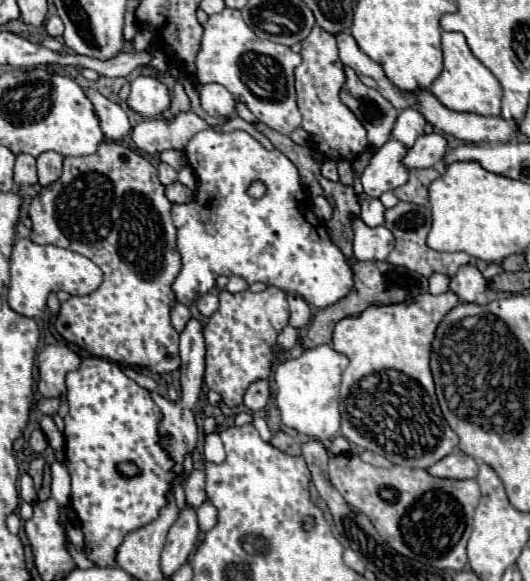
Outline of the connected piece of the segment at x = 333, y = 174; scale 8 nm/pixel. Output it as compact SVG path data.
M323 160L323 164L321 164L321 174L325 176L325 178L329 178L329 180L339 180L339 174L337 174L337 162L335 160Z

